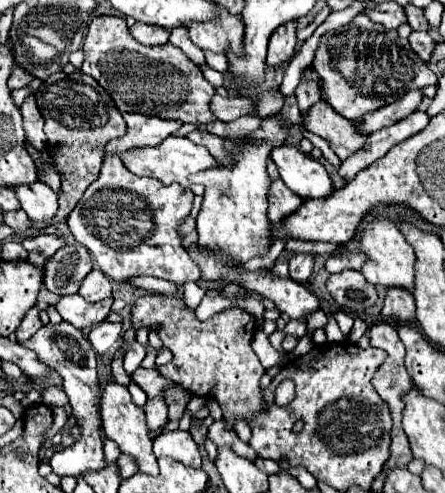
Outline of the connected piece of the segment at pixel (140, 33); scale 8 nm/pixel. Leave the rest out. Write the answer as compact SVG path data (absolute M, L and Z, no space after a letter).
M135 22L131 26L131 36L137 42L145 44L145 46L159 46L159 44L167 44L169 42L171 32L167 28L161 28L161 26L151 26L151 24Z

